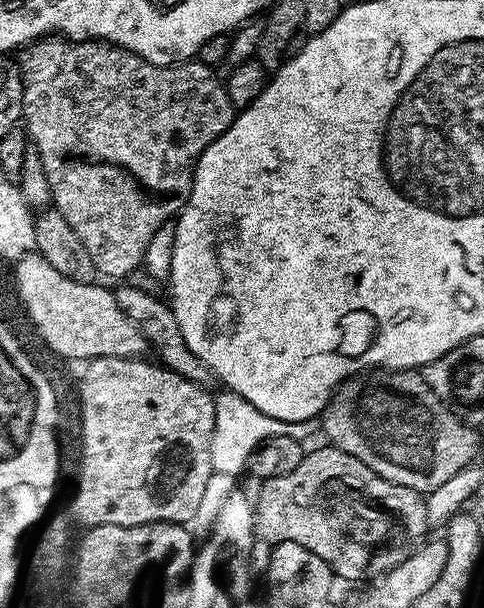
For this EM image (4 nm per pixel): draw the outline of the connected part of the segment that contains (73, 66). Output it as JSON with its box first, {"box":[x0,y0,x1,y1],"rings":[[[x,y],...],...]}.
{"box":[19,37,234,276],"rings":[[[41,37],[35,43],[29,43],[19,55],[20,79],[24,83],[22,123],[31,146],[36,147],[42,157],[42,165],[46,169],[46,181],[50,181],[51,206],[58,213],[62,213],[66,225],[70,225],[70,229],[78,235],[78,241],[90,255],[90,261],[101,276],[126,275],[143,264],[146,247],[153,240],[154,233],[158,232],[159,226],[171,220],[187,203],[188,194],[192,192],[192,173],[196,170],[200,154],[222,133],[226,133],[226,129],[230,129],[234,108],[228,96],[227,86],[222,82],[221,76],[219,79],[212,72],[215,70],[207,63],[189,61],[183,66],[159,67],[138,57],[133,51],[127,51],[125,47],[116,47],[113,43],[89,38],[73,41],[67,37]]]}

